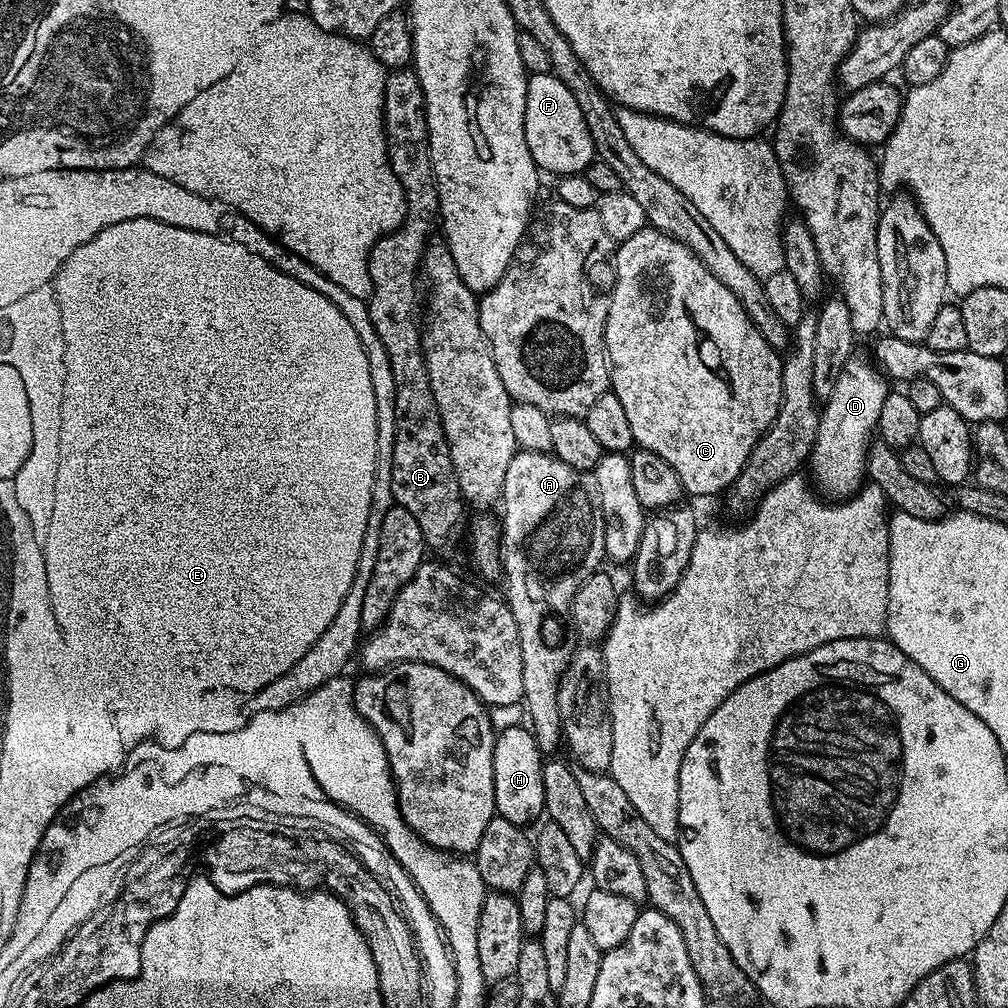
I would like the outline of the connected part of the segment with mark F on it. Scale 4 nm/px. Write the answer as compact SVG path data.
M546 71L528 77L524 138L537 169L557 172L557 177L563 178L589 169L594 163L596 146L574 94L559 75L552 75Z

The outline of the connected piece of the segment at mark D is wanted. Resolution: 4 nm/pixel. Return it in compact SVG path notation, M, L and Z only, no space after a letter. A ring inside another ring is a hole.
M856 368L852 376L845 380L837 379L826 397L828 405L823 405L820 413L814 455L811 457L816 484L825 492L825 497L847 498L856 495L862 487L868 470L868 445L874 429L880 423L884 397L890 391L889 381L879 371L876 372Z

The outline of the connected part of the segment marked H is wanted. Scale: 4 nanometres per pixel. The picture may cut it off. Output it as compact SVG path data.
M527 727L502 729L492 745L492 769L494 770L494 798L496 811L502 818L521 826L544 812L544 763L538 742Z

